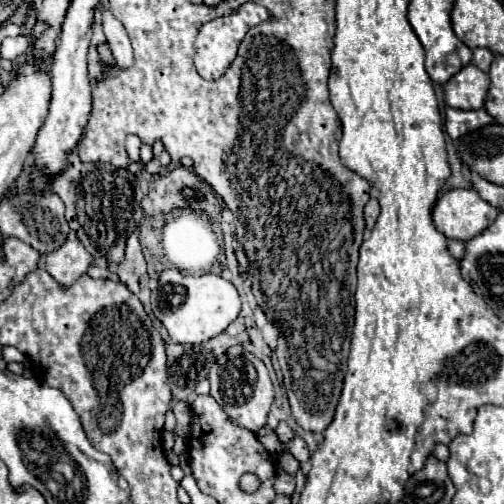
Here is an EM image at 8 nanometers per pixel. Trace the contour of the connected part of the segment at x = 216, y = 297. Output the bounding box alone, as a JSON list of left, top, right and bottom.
[151,269,241,345]

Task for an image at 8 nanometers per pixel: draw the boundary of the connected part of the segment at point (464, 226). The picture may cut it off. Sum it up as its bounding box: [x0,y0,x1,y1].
[431,189,497,241]

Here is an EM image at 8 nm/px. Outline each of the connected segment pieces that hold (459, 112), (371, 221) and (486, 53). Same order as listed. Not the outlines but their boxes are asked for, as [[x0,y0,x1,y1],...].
[[445,107,493,139],[365,195,379,229],[473,49,493,71]]

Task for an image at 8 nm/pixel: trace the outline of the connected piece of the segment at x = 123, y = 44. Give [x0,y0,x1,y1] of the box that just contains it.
[103,11,133,69]

